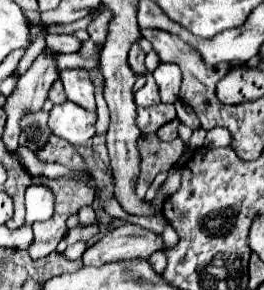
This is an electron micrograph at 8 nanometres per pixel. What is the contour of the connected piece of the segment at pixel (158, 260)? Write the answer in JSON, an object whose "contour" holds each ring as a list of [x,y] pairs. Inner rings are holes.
{"contour":[[[165,251],[153,253],[153,257],[149,257],[147,261],[149,261],[149,265],[151,265],[151,269],[153,269],[155,273],[163,273],[163,271],[165,271],[165,265],[167,265],[167,257],[165,257]]]}

